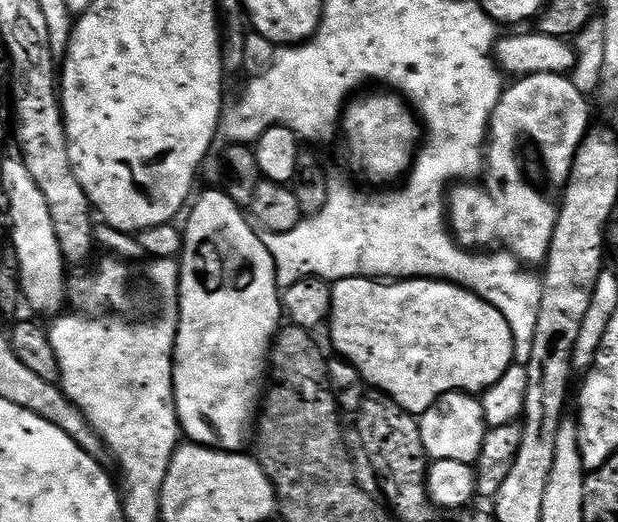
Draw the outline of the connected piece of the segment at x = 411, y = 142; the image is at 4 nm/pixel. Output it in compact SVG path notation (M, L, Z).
M385 89L374 91L377 91L374 95L361 93L349 100L339 131L342 136L345 134L345 155L357 167L358 173L373 183L389 185L408 172L423 131L413 108L400 95Z

